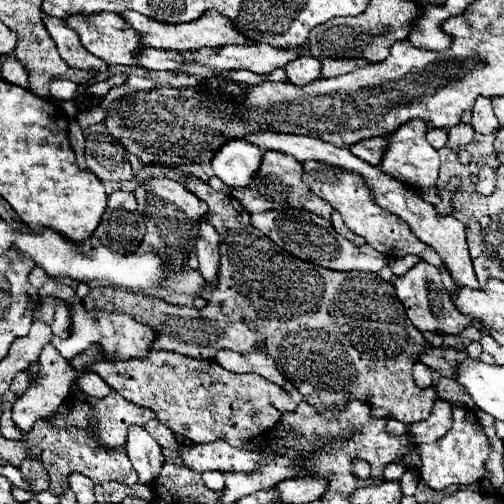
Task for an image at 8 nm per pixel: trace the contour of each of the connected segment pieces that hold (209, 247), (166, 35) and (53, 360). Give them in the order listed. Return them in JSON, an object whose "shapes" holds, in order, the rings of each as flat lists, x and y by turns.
{"shapes":[[[206,219,200,221,194,247,200,261,200,273,208,283,214,283,218,277,218,233]],[[124,11,120,15,126,23,132,23,136,31,140,31,140,39,144,39,144,47,154,49,174,49,174,51,190,51,200,47,222,47,222,45,248,45,248,41,230,25,228,17,220,15,218,11,206,11,200,19,184,25,164,25,154,19,148,19,146,15,140,15,136,11]],[[42,351,42,355,40,355,40,379,12,407,12,419,14,419,16,429,20,433,28,433,32,429,34,421,52,415,64,403,64,399,68,397,68,389,70,389,72,381,78,379,80,375,82,373,72,369,70,363,60,353,44,353]]]}

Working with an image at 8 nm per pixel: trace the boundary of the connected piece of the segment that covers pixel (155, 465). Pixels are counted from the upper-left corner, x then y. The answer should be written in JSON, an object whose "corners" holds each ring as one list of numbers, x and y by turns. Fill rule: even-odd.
{"corners":[[130,427,126,453,138,473,138,481,144,485,152,485,152,479,156,473,160,473,160,467,164,463,160,445,142,429,142,427]]}

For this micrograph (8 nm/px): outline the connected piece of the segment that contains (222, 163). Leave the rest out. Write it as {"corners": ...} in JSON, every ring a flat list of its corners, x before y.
{"corners":[[228,139,212,157,212,171,230,187,248,187,262,161,262,149,244,139]]}

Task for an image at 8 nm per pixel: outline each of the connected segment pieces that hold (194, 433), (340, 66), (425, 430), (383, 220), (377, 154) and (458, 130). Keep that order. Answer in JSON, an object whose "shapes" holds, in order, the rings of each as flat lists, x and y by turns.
{"shapes":[[[150,351,150,355,146,355,144,359,98,361,92,363,88,369,96,371,114,391,118,391,128,401,152,409,156,413,156,419,160,423,166,423,176,437,186,437,194,443,210,443,216,439,226,439,234,447,242,447,256,435,270,431,278,423,284,411,296,409,296,403,288,397,288,393,282,387,270,383,268,379,256,373,248,375,230,373,212,359,194,359,172,351]],[[324,59,322,61,322,77,334,77,342,73,356,71,364,67,368,61,366,59]],[[437,399,430,411,430,417,410,425,408,435,414,439,414,443,434,443,452,427,452,422,451,404]],[[306,161,306,163,302,163,302,169,304,169,302,179,314,191,314,195,328,201,342,215,346,227,352,233,364,237,366,243,372,245,376,251,380,251,388,257,404,257,408,254,420,255,420,257,424,257,426,263,432,263,437,267,442,265,440,256,431,247,423,244,400,217,384,211,382,207,378,207,372,201,368,187,364,185,364,181,358,175,338,169,338,167,332,167,332,165,326,165,326,163,318,163,318,161]],[[372,137,372,139,362,139,360,143,354,143,352,147,348,147,356,157,372,163,372,165,378,165,380,159,382,159,382,153,384,153,384,147,386,147,386,139,384,137]],[[466,111,466,113,462,115,462,121,448,131,448,145,450,145,454,151,460,151,460,149,466,147,468,143,472,143,474,131,472,131,470,119,472,119,472,113]]]}

